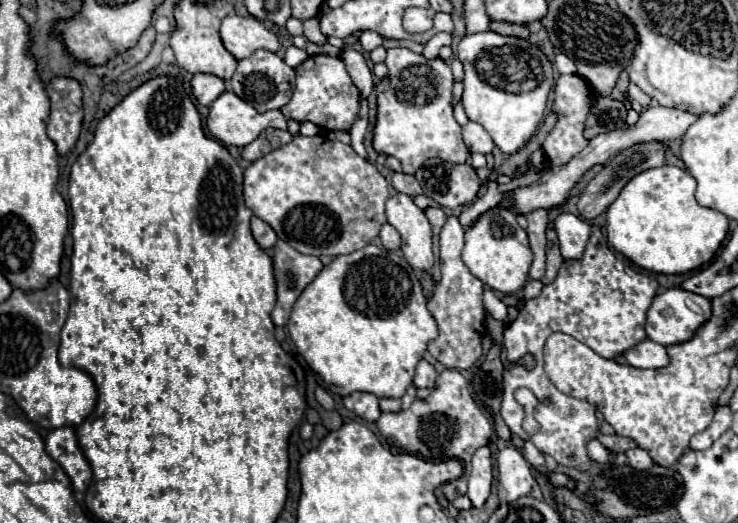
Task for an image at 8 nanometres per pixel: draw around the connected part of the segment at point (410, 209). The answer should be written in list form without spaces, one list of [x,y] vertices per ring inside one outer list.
[[[394,194],[386,202],[386,218],[402,236],[402,254],[414,270],[428,272],[434,264],[432,230],[426,214],[406,194]]]

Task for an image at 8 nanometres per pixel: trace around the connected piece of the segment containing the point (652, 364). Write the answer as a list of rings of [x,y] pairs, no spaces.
[[[642,340],[624,352],[624,358],[634,368],[660,368],[668,364],[668,354],[662,344]]]

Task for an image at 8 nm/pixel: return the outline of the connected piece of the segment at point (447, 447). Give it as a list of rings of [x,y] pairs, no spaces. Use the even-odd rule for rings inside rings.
[[[458,370],[440,372],[434,388],[426,400],[416,398],[408,410],[402,410],[396,414],[382,414],[376,422],[376,426],[388,444],[398,446],[406,452],[418,454],[426,460],[448,460],[448,458],[462,460],[464,474],[458,480],[446,482],[442,486],[442,492],[450,502],[454,498],[466,494],[472,454],[478,448],[486,446],[492,436],[492,424],[486,420],[486,416],[474,404],[472,396],[468,392],[466,378]]]

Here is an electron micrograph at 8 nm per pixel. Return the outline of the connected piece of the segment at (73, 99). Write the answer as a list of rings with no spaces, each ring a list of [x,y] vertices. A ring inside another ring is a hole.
[[[54,78],[46,92],[52,106],[48,120],[48,136],[56,144],[58,154],[66,156],[80,136],[82,90],[80,84],[72,78]]]

